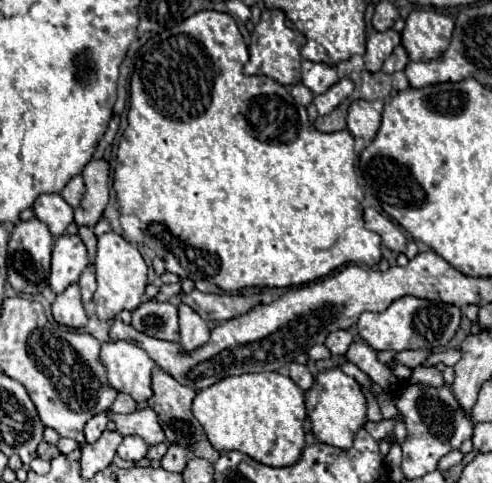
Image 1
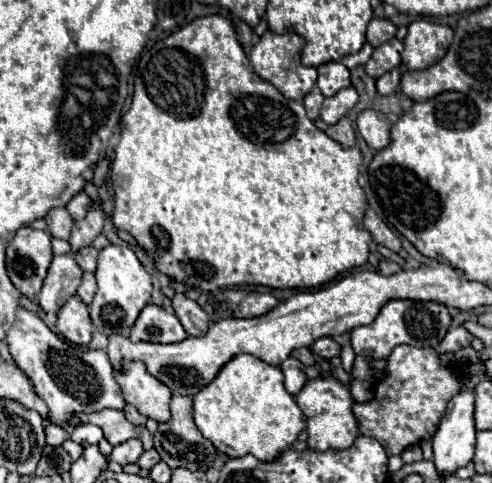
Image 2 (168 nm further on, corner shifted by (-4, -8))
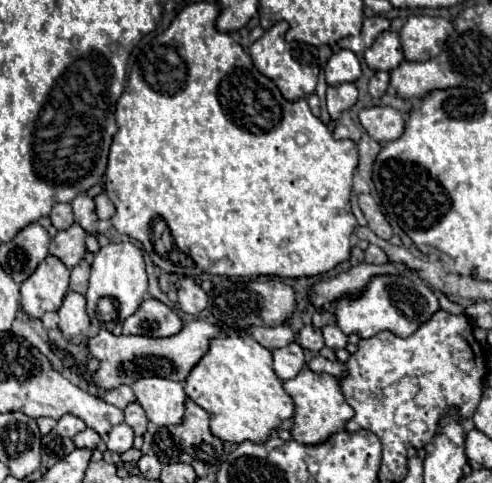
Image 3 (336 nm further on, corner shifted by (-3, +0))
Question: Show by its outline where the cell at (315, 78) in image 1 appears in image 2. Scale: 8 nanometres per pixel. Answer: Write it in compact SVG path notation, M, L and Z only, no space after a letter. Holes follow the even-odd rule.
M327 62L327 64L321 64L317 68L319 72L319 80L317 80L317 86L321 90L321 94L325 98L333 96L335 92L351 86L351 80L349 80L349 70L341 64L341 62Z

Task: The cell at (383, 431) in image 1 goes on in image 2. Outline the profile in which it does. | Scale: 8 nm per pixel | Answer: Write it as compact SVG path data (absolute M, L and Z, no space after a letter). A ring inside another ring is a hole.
M397 346L387 358L385 372L387 378L375 386L373 400L369 404L355 402L353 412L359 420L359 432L379 440L385 446L387 456L393 456L435 432L447 402L461 390L461 380L455 376L453 368L443 368L439 364L439 356L433 348Z

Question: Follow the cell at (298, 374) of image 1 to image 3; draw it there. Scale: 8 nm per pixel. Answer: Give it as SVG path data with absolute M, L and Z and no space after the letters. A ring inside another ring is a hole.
M292 342L286 348L272 350L272 356L274 356L274 372L280 380L294 378L304 366L304 352L302 352L300 344L296 344L296 342Z

